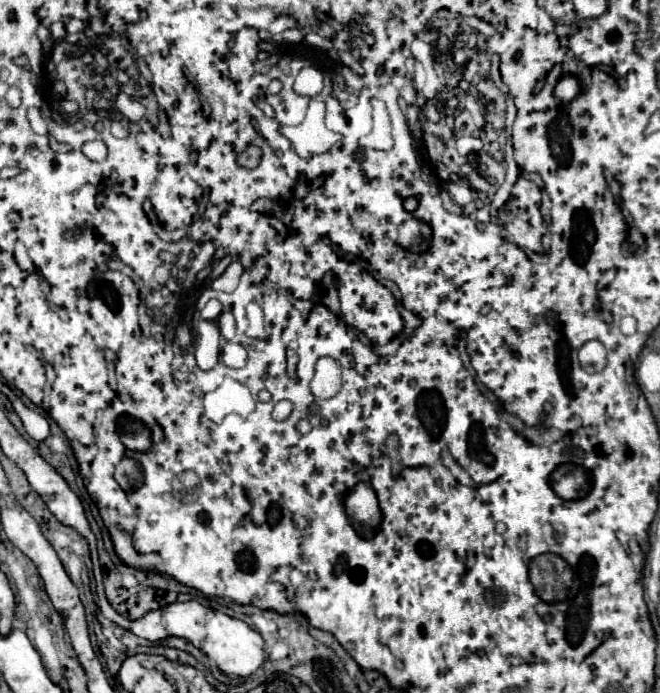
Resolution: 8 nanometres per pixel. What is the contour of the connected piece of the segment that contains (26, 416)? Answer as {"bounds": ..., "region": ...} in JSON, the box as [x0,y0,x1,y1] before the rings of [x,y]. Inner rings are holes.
{"bounds":[13,399,49,441],"region":[[[21,399],[13,401],[13,409],[21,417],[21,421],[23,421],[29,437],[33,437],[37,441],[43,441],[43,439],[49,437],[49,421],[43,415],[35,413],[33,409],[29,409]]]}

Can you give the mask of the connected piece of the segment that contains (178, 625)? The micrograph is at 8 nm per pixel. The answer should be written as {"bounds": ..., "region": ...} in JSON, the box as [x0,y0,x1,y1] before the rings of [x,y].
{"bounds":[97,581,265,677],"region":[[[97,581],[97,595],[99,595],[99,609],[101,613],[111,619],[113,623],[117,623],[123,629],[135,629],[137,637],[145,637],[149,641],[159,641],[161,637],[167,635],[177,635],[183,637],[187,641],[191,641],[195,647],[199,647],[203,653],[207,653],[207,657],[211,657],[217,667],[227,673],[227,675],[239,675],[239,677],[249,677],[265,659],[265,651],[263,651],[263,637],[251,629],[245,621],[229,617],[221,611],[213,611],[209,607],[203,607],[197,601],[185,601],[185,603],[173,603],[167,605],[165,609],[157,609],[157,611],[149,611],[147,615],[143,615],[141,619],[129,621],[127,617],[119,615],[111,603],[105,597],[103,591],[103,583]]]}

